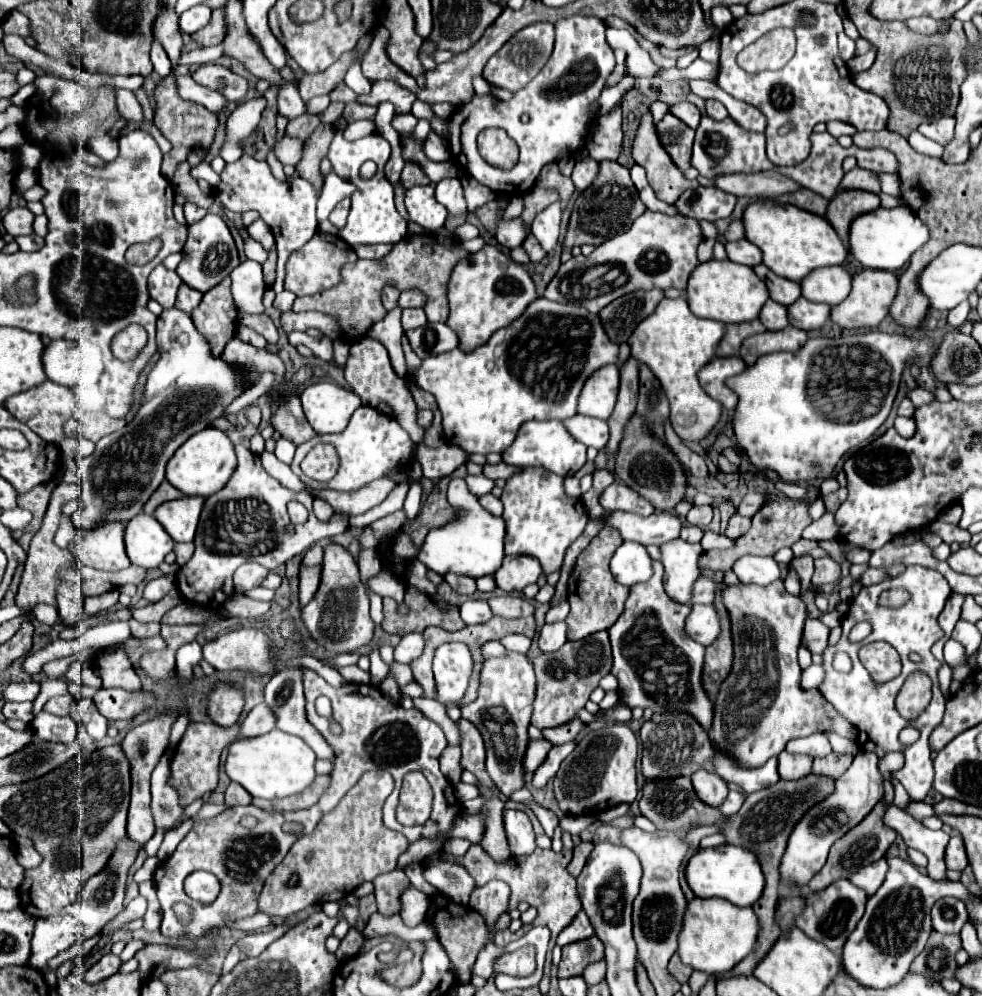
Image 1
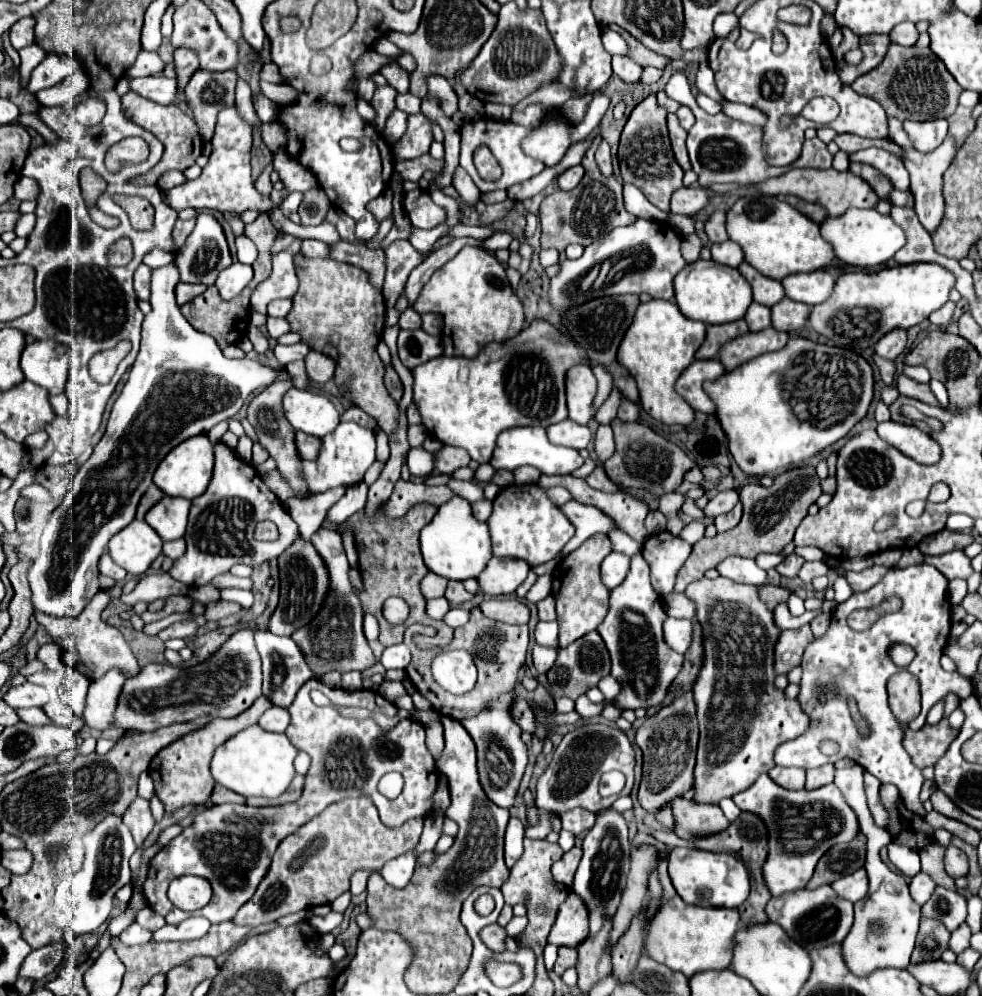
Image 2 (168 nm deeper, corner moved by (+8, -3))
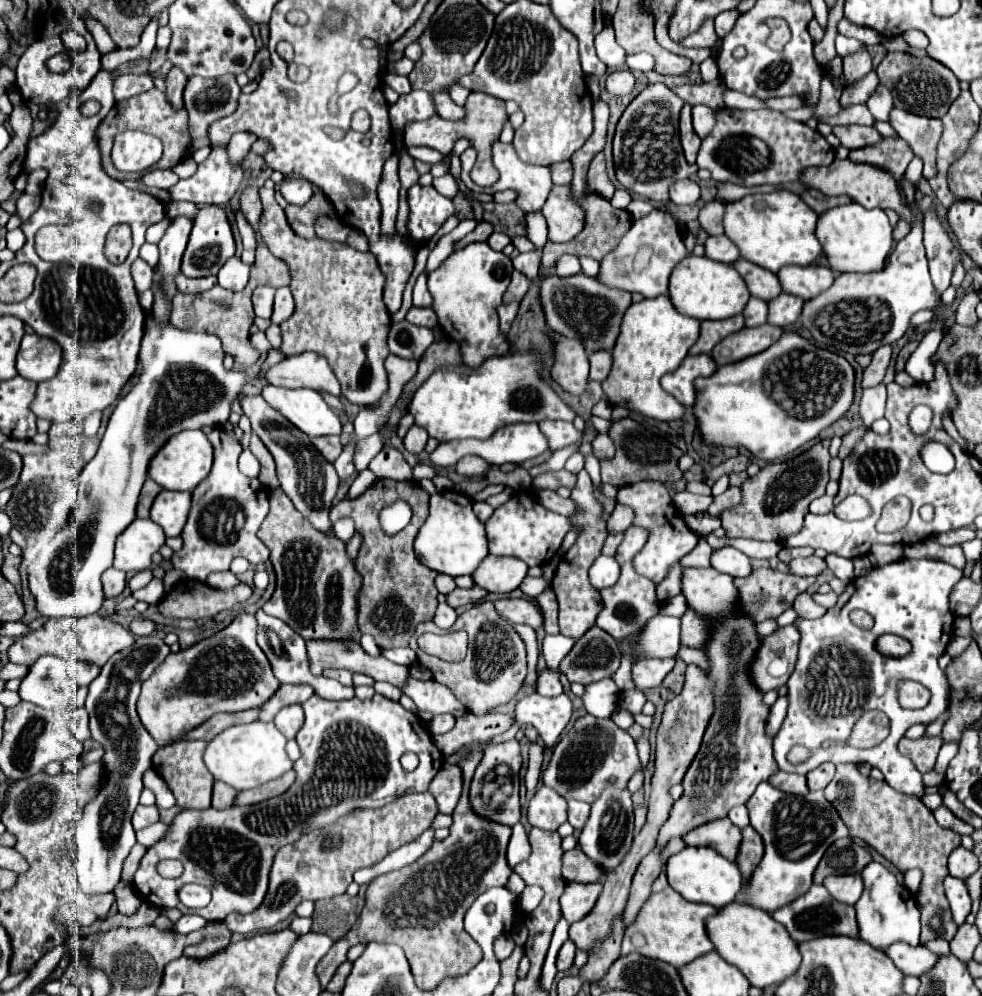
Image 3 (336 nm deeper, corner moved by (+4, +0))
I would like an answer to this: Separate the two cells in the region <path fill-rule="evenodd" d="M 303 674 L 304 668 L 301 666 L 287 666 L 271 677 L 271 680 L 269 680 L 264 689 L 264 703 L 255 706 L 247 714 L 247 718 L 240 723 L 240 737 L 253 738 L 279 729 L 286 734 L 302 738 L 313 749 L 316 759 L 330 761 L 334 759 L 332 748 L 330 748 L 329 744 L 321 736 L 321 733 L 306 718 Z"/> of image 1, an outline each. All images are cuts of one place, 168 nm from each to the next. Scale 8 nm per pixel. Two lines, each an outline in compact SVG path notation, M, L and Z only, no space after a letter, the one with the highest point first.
M287 666L277 672L264 689L264 704L272 708L276 715L276 729L282 730L286 734L292 734L302 738L308 746L315 752L316 759L334 759L334 752L329 744L323 739L321 733L309 723L306 718L306 699L304 695L303 682L304 668L301 666Z
M267 704L255 706L240 723L240 737L253 738L276 730L276 715Z

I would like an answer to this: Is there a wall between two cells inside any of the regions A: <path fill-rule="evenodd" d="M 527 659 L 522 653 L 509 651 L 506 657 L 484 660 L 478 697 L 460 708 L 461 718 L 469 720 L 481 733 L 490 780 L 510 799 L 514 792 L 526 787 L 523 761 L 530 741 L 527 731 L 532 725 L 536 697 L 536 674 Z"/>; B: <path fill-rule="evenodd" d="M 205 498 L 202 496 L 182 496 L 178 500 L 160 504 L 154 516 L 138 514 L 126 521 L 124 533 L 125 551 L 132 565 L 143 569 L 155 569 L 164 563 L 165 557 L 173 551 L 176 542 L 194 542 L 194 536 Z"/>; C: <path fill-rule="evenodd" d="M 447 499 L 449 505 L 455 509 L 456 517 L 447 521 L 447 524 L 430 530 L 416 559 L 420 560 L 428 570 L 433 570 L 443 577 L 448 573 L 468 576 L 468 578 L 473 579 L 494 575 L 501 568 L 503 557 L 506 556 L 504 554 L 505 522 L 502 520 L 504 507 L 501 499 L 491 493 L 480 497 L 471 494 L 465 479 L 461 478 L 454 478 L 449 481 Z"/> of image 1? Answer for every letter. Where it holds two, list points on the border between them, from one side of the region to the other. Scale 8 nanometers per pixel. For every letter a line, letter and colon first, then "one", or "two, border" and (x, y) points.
A: one
B: two, border (154, 515), (164, 531), (175, 542)
C: two, border (478, 497), (478, 501), (488, 511), (501, 517)

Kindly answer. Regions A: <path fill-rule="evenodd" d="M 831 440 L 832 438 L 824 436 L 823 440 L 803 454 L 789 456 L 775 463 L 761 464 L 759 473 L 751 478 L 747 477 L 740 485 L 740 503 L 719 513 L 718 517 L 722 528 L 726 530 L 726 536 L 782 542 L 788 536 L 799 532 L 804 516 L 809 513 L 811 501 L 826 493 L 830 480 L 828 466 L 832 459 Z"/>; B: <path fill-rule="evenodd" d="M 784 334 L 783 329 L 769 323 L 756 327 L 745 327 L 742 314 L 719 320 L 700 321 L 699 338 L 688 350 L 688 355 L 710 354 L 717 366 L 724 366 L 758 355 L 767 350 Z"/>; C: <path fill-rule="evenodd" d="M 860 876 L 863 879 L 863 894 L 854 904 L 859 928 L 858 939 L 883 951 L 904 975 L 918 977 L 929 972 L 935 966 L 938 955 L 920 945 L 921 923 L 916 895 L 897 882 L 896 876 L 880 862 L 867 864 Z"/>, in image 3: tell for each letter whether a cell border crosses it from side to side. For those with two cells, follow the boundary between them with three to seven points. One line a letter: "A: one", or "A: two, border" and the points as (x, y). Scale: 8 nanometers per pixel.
A: one
B: two, border (744, 327), (726, 335), (710, 350), (710, 353)
C: two, border (919, 945), (897, 940), (888, 944), (882, 950)

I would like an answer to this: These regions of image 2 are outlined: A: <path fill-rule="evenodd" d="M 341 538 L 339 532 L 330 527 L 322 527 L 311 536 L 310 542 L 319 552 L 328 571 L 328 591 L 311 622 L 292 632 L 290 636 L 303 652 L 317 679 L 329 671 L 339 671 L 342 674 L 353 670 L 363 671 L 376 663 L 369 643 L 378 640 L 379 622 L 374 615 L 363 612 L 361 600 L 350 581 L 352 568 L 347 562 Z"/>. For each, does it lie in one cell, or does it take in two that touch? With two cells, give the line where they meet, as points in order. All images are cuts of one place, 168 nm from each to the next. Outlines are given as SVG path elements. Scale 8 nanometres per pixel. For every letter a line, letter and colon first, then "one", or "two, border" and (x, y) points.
A: two, border (364, 614), (362, 630), (369, 642)

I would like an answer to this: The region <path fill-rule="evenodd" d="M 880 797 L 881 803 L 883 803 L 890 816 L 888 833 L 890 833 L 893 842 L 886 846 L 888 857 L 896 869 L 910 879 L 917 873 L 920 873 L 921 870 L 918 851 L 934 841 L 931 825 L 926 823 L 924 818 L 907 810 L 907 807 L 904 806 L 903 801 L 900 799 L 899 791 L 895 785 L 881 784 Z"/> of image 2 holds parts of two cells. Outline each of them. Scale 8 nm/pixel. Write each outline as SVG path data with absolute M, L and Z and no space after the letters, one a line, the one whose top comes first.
M881 784L880 797L890 816L888 833L894 843L907 845L918 852L934 841L931 825L924 818L907 810L895 785Z
M890 842L886 846L890 862L899 872L906 875L909 879L920 873L920 855L919 852L913 851L907 845Z

